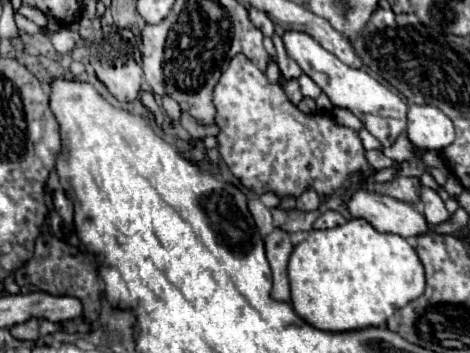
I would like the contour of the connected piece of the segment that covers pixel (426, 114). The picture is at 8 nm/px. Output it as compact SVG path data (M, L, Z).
M410 104L406 134L418 148L442 150L454 142L454 124L436 106Z

